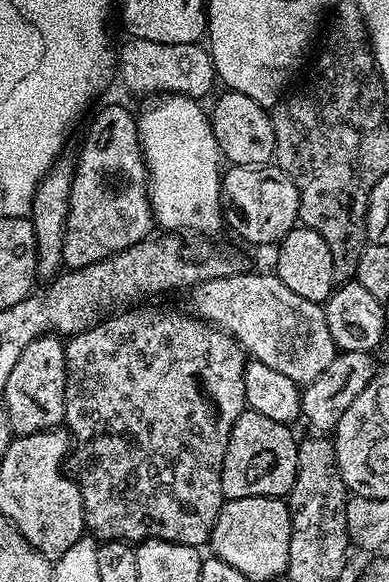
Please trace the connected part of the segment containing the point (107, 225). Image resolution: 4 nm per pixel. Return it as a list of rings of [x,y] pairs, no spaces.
[[[104,107],[92,119],[88,132],[84,135],[84,144],[80,147],[80,156],[75,156],[74,170],[72,172],[72,192],[68,195],[68,216],[64,219],[64,240],[62,241],[63,266],[68,269],[94,265],[106,257],[116,255],[120,251],[130,249],[136,243],[149,238],[154,231],[154,220],[152,217],[152,203],[148,199],[148,167],[144,163],[144,154],[140,148],[140,128],[135,114],[131,115],[124,107]]]

